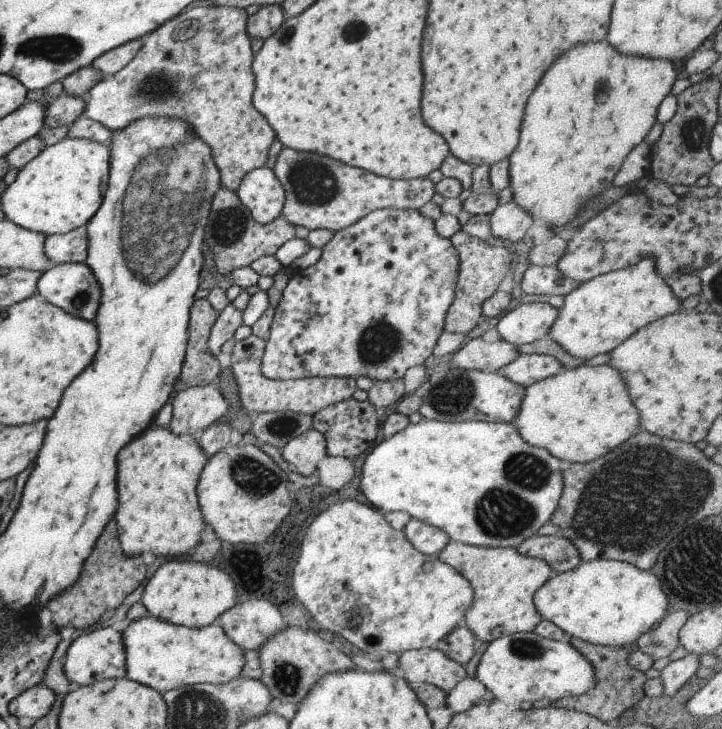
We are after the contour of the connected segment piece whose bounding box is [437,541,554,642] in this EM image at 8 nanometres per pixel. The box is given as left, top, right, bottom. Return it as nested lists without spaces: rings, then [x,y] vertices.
[[[449,541],[437,556],[469,581],[473,600],[463,624],[471,629],[479,642],[489,642],[513,633],[533,632],[542,621],[533,595],[554,574],[544,560],[519,554],[517,549],[511,547],[480,547],[455,541]]]

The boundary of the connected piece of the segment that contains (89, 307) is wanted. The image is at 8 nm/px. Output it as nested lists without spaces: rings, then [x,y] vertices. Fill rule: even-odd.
[[[84,262],[53,265],[37,277],[35,294],[69,314],[75,314],[83,320],[93,320],[97,312],[97,300],[99,300],[98,282],[95,282],[93,276],[94,274]]]

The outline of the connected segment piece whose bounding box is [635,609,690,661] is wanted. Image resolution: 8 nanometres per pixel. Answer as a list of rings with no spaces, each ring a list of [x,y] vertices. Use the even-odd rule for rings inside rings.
[[[681,609],[668,613],[636,640],[636,648],[650,656],[653,661],[667,658],[679,645],[679,629],[689,617],[687,612]]]

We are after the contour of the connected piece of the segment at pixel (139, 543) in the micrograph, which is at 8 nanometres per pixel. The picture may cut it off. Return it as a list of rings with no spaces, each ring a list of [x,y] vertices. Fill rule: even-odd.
[[[149,428],[139,438],[121,448],[121,452],[117,454],[119,508],[115,512],[115,522],[123,554],[133,557],[141,552],[151,552],[155,557],[175,557],[195,550],[193,546],[199,544],[201,532],[205,528],[196,495],[196,484],[208,458],[192,436],[174,435],[167,428]]]

